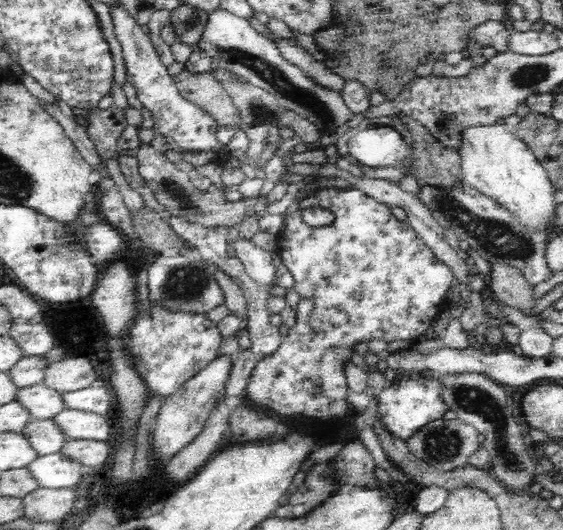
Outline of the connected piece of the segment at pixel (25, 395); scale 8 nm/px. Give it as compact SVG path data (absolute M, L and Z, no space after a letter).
M43 383L19 388L17 399L33 413L34 419L54 418L67 409L63 393L45 386Z

